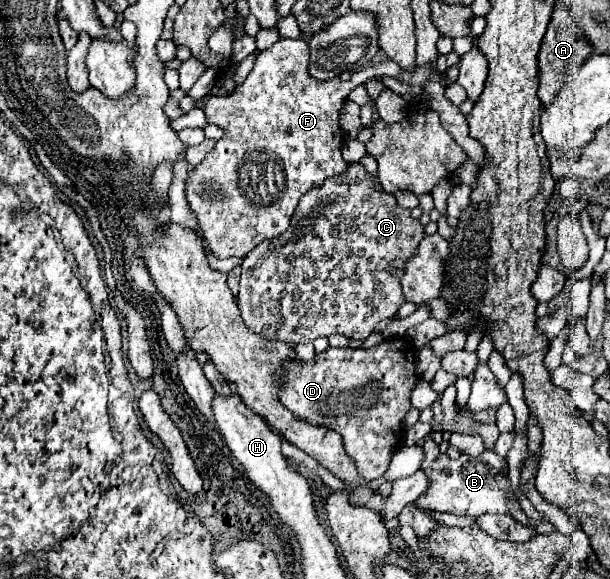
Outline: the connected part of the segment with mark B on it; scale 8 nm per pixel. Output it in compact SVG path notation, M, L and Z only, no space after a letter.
M432 440L424 443L424 462L422 470L430 478L430 488L422 494L416 504L422 508L430 508L436 512L450 512L456 516L480 516L480 514L508 514L510 504L518 504L520 496L524 496L522 488L518 492L512 488L508 478L508 460L506 456L498 456L496 452L482 452L480 456L462 454L460 458L452 460L444 456L439 446Z

